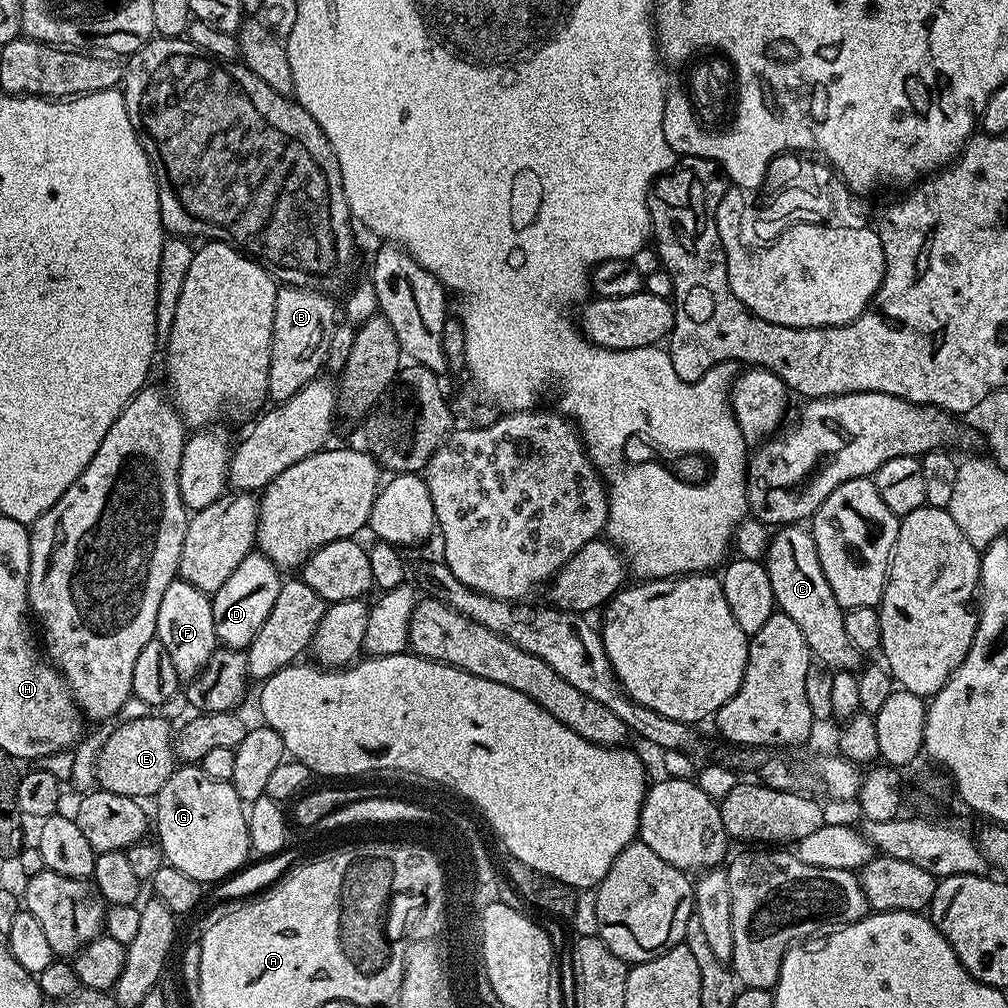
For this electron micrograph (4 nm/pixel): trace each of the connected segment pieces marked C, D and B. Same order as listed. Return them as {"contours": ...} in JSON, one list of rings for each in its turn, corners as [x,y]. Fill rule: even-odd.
{"contours":[[[[800,524],[777,527],[771,533],[762,563],[770,574],[770,590],[774,590],[777,609],[794,618],[813,657],[829,670],[856,672],[862,664],[862,653],[846,635],[846,610],[838,598],[834,598],[834,590],[830,590],[830,582],[826,582],[826,574],[822,574],[822,562],[818,562],[818,550],[811,531]]],[[[253,550],[249,556],[242,558],[242,562],[238,562],[238,570],[234,570],[234,574],[230,574],[230,578],[226,578],[226,582],[222,582],[222,586],[211,597],[217,641],[225,648],[247,649],[254,634],[262,630],[262,622],[266,622],[266,614],[270,614],[270,609],[274,607],[281,583],[281,569],[277,568],[276,563],[263,552]]],[[[277,287],[268,375],[269,401],[279,402],[294,398],[294,394],[298,394],[302,386],[321,375],[322,349],[337,323],[338,308],[337,305],[336,308],[332,305],[330,297],[323,296],[312,288]]]]}

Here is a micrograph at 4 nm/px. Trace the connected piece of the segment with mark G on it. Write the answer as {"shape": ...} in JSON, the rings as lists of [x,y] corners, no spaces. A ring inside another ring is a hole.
{"shape":[[[180,766],[175,772],[170,774],[170,778],[166,778],[166,786],[162,786],[162,790],[154,798],[156,804],[156,816],[154,812],[154,836],[158,841],[161,850],[164,851],[164,859],[167,863],[174,865],[178,870],[182,870],[182,874],[190,874],[190,878],[194,878],[202,886],[212,886],[221,880],[225,880],[228,876],[232,876],[235,872],[239,872],[245,867],[250,860],[250,845],[248,842],[248,818],[246,815],[245,801],[238,798],[238,794],[234,790],[234,786],[230,782],[218,782],[218,778],[210,778],[210,774],[206,774],[206,770],[202,770],[199,766]]]}

